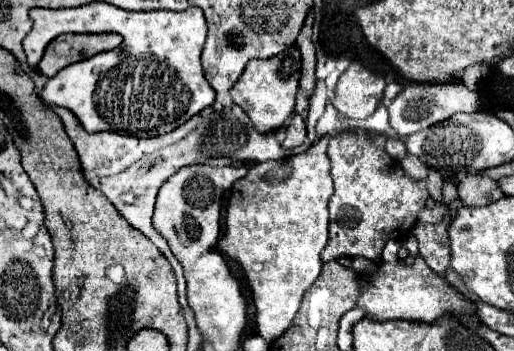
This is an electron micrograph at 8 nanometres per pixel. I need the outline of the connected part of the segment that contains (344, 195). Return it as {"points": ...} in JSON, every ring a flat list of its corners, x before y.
{"points":[[339,132,329,142,331,176,335,194,329,200,329,242,321,254,323,262,337,260,339,256,363,256,373,262,381,260,381,250,387,240,403,242,419,212,431,198,425,180,411,180,405,176,401,164,385,152,385,136,367,132]]}

